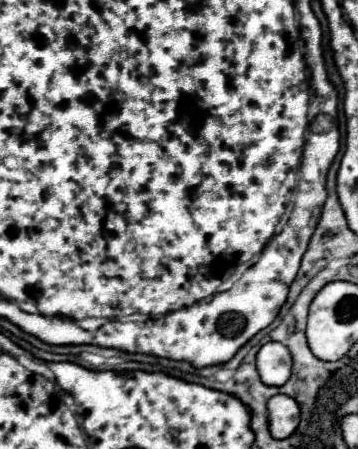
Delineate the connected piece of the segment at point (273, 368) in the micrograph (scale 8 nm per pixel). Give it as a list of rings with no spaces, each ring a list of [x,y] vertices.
[[[267,342],[257,352],[257,370],[267,386],[283,386],[291,376],[291,354],[279,342]]]

